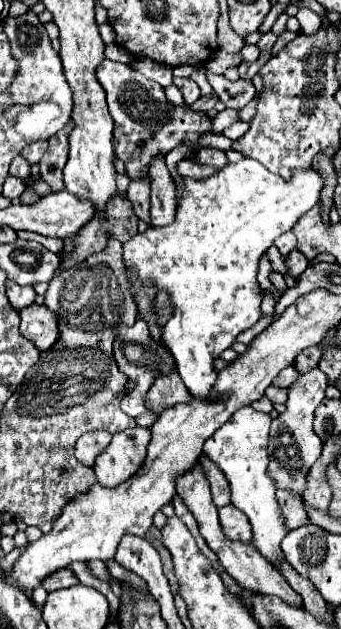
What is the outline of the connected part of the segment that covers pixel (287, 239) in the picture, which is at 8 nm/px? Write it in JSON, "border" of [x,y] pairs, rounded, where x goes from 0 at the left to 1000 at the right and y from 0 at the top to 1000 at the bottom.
{"border":[[[845,367],[845,370],[821,374],[821,377],[804,383],[804,390],[809,390],[809,393],[815,393],[815,399],[839,409],[839,405],[868,393],[868,377],[862,377],[862,370],[856,370],[856,367]]]}

